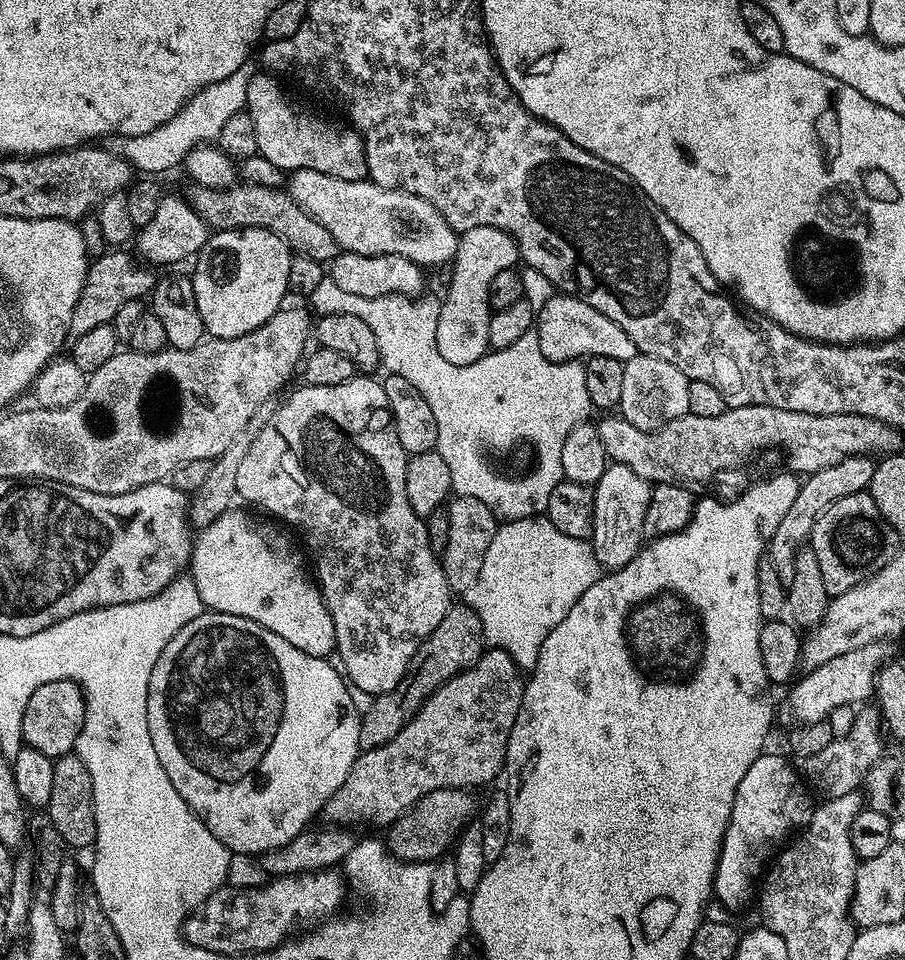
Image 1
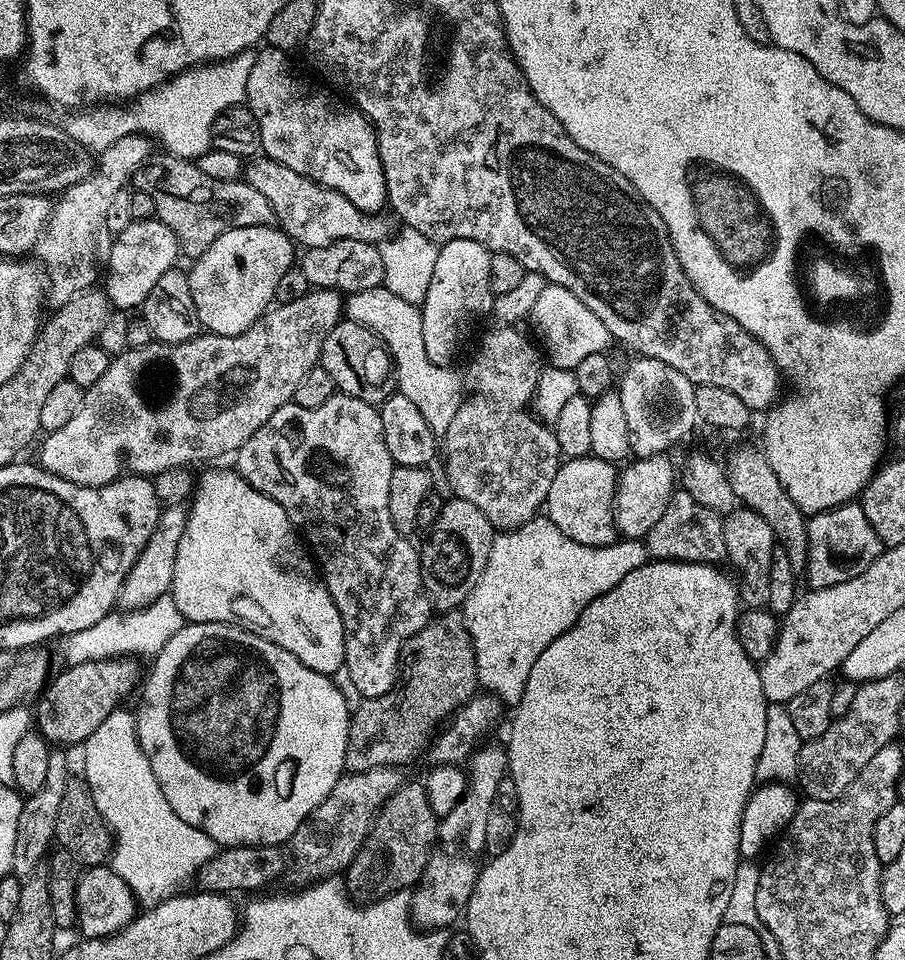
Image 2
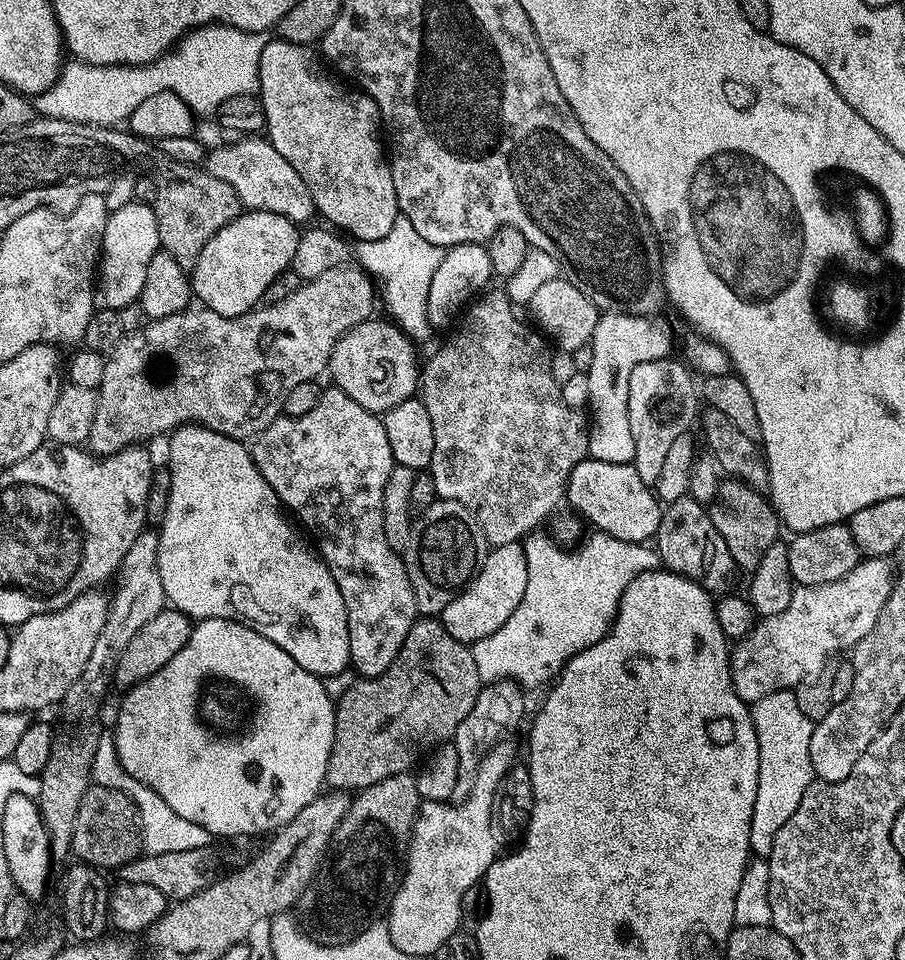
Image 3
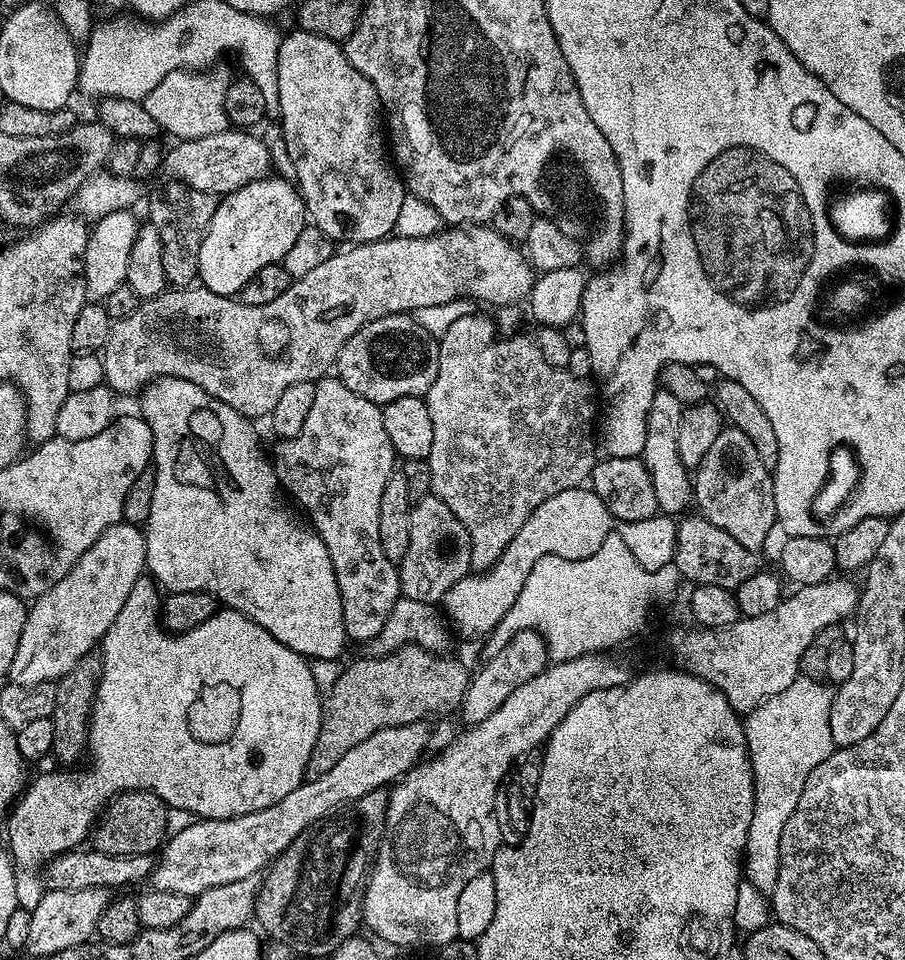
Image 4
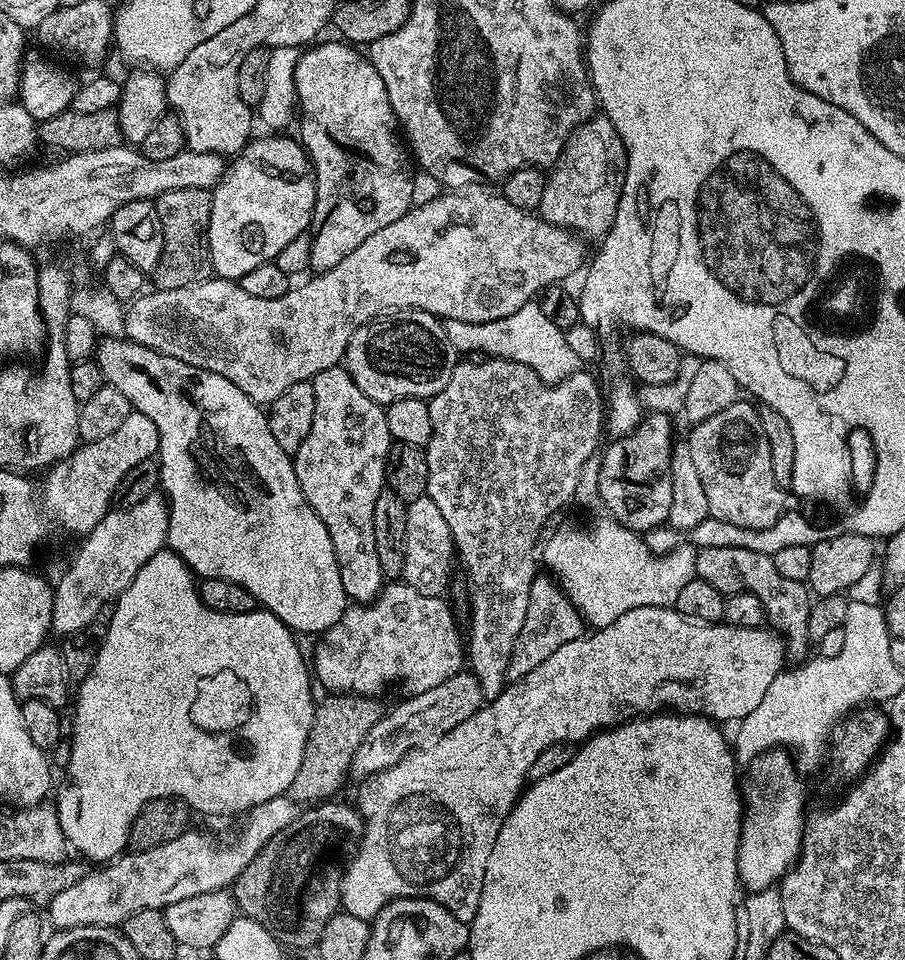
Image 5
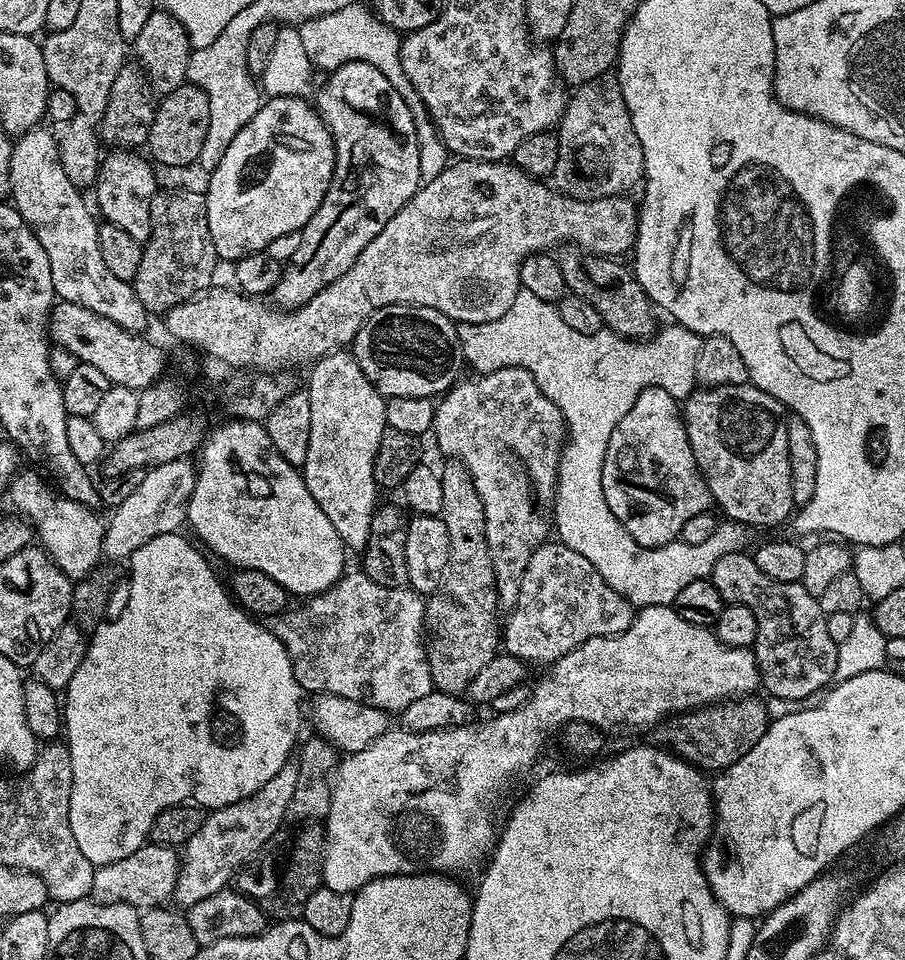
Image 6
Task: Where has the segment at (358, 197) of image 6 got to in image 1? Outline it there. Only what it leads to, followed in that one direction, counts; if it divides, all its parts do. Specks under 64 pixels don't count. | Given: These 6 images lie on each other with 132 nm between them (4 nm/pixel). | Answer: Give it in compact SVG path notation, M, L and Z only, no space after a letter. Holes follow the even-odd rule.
M259 75L242 92L244 108L250 122L254 122L254 142L259 156L285 174L300 172L305 168L343 180L358 180L365 175L364 143L360 140L359 132L348 126L335 128L334 125L295 108L284 97L285 89L271 75Z

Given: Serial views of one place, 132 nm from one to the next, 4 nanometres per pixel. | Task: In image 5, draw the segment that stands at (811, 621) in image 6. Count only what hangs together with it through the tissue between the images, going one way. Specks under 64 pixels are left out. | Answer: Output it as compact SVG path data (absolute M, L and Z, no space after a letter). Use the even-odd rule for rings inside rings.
M738 546L702 548L696 553L696 579L710 582L710 586L714 586L714 590L718 590L726 598L743 592L757 595L768 615L767 623L784 637L787 659L800 662L809 655L808 623L814 603L813 593L807 583L794 582L791 578L778 574L772 557L754 550L742 550Z

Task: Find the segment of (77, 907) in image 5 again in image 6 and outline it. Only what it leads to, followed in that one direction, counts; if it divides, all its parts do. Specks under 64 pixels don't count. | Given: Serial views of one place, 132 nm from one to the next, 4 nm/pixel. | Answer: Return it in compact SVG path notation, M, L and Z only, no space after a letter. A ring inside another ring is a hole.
M145 842L141 848L134 850L134 854L118 862L99 865L94 874L91 895L102 904L129 904L137 910L159 908L172 900L179 873L180 856L176 848Z

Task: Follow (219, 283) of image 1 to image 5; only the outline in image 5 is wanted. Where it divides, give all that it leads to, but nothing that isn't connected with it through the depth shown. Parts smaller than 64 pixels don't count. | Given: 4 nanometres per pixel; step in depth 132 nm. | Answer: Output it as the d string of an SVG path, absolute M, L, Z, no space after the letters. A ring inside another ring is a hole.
M288 134L264 135L268 136L249 139L211 189L208 262L222 280L239 282L242 274L254 270L254 266L273 263L287 243L312 227L316 201L312 161L299 139L284 136Z

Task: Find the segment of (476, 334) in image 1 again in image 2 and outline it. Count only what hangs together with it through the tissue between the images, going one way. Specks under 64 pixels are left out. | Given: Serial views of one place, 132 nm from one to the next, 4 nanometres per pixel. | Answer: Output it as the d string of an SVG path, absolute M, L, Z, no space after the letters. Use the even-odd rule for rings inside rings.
M451 240L440 245L430 290L419 305L422 314L422 342L426 342L426 356L440 368L448 368L460 352L464 339L472 327L492 311L494 299L490 290L490 258L492 253L473 240Z

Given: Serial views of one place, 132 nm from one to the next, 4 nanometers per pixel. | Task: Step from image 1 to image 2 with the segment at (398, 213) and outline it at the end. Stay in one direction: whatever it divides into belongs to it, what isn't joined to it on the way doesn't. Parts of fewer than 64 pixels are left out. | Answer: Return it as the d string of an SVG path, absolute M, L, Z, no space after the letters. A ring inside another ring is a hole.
M263 154L257 156L257 160L248 160L243 165L243 179L254 186L254 190L258 190L266 202L270 202L272 215L279 227L297 245L317 248L330 246L339 240L361 240L367 244L379 245L388 239L390 229L383 215L358 210L358 206L354 206L342 194L315 184L310 178L290 170L290 166L282 166L282 162L274 162Z

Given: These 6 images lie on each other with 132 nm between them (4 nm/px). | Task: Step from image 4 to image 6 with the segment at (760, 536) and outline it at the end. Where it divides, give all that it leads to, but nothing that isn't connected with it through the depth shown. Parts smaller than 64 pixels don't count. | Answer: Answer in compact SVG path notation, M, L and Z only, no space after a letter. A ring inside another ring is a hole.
M723 384L717 388L697 387L683 401L682 415L686 434L690 438L690 450L694 450L696 465L704 476L715 507L721 508L729 520L748 525L749 529L772 528L794 512L794 490L790 490L790 454L788 453L789 411L766 390L758 390L753 384Z

